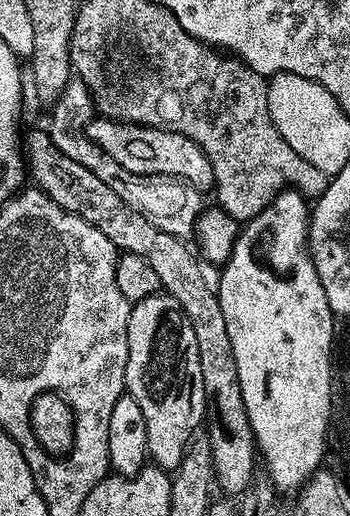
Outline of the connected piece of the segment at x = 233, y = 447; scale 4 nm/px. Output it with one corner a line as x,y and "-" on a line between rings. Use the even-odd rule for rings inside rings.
40,127
25,134
22,150
26,160
26,171
35,186
50,201
54,201
63,211
82,217
94,229
102,229
106,237
116,246
117,252
137,255
157,274
159,286
184,310
184,316
194,329
198,341
198,362
202,364
202,385
204,398
210,404
210,414
206,419
206,438
212,449
212,470
217,488
224,490
228,497
240,497
253,486
258,467
258,448
250,425
246,405
242,401
242,385
238,381
238,365
234,361
234,345
230,345
230,333
226,329
226,316
222,313
220,296
208,284
204,276
205,268
185,240
158,229
138,209
128,207
106,181
94,177
86,165
66,157
54,145
51,134

